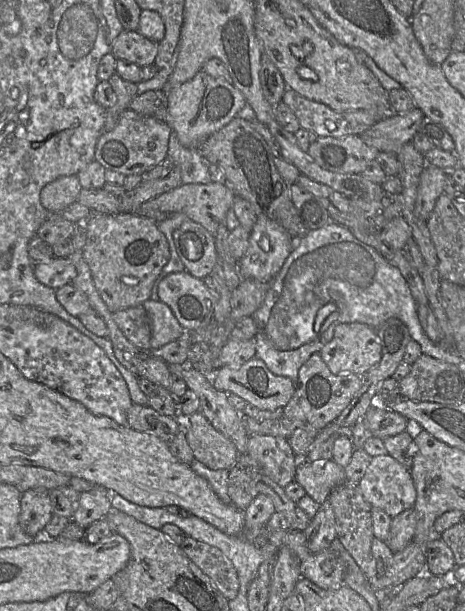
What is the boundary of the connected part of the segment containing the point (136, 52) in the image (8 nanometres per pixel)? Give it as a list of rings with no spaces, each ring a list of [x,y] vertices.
[[[123,29],[112,46],[112,55],[140,67],[154,64],[158,43],[144,37],[138,31]]]

